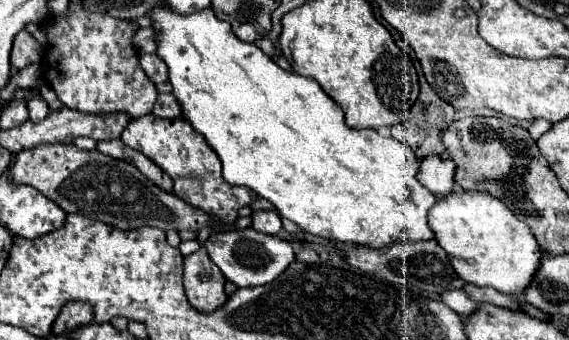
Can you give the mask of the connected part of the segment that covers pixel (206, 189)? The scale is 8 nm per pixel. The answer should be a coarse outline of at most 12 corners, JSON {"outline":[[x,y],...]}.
{"outline":[[149,113],[123,129],[193,209],[233,225],[257,195],[183,117]]}

